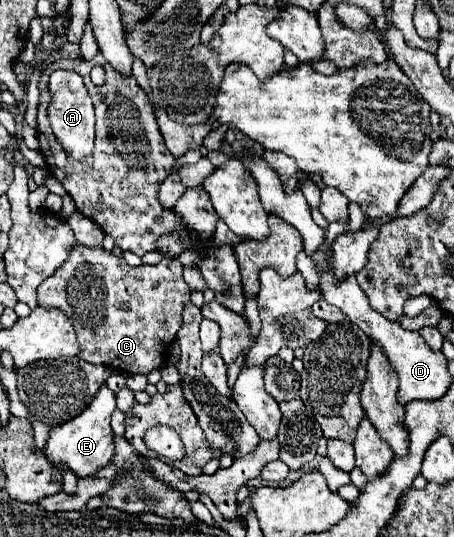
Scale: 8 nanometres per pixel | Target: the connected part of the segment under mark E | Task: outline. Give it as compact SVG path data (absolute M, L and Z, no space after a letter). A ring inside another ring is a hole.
M104 385L96 393L90 407L84 409L84 413L80 413L72 421L58 425L50 431L46 447L44 447L44 455L48 457L48 461L54 467L58 467L60 471L64 471L64 469L72 471L78 479L92 477L96 471L104 469L108 465L112 453L114 453L114 433L110 429L110 415L114 409L116 409L116 397Z

